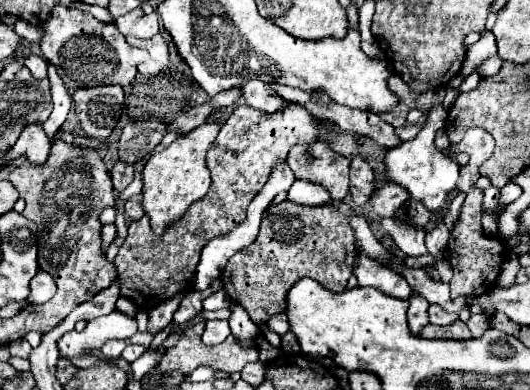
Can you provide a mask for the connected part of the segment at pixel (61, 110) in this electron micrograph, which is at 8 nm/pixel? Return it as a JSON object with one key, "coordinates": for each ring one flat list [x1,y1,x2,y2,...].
{"coordinates":[[47,63,48,79,51,85,53,110,42,126,49,137,52,137,62,126,71,109,72,102,69,90,65,87,55,67]]}

